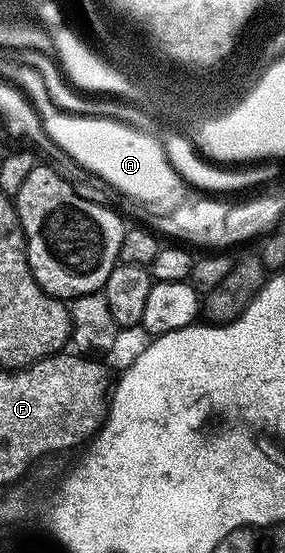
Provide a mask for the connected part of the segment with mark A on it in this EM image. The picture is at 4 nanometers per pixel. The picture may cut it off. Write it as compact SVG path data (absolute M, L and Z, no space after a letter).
M42 88L30 96L34 109L38 112L47 136L66 155L74 158L84 169L98 174L116 189L117 193L140 202L183 201L187 194L184 180L174 170L168 158L163 141L157 136L124 124L118 120L98 114L76 116L63 112L50 101Z

